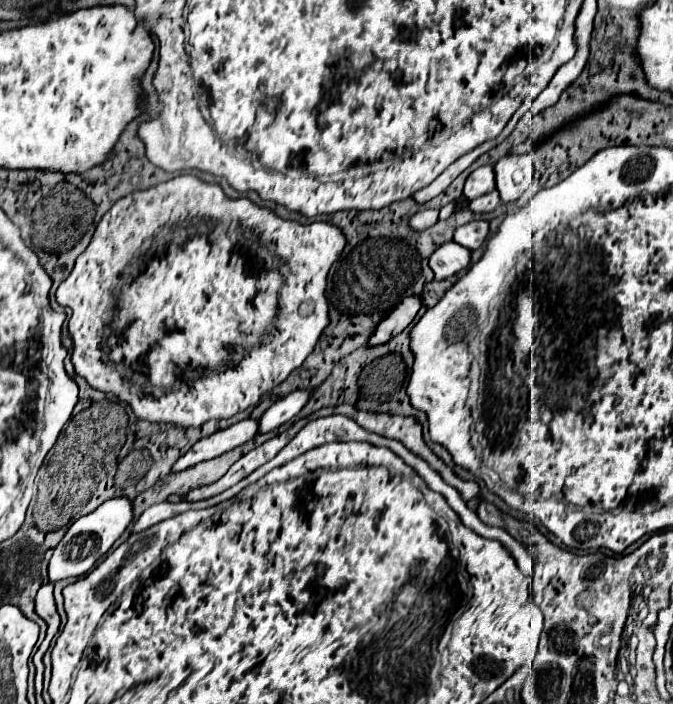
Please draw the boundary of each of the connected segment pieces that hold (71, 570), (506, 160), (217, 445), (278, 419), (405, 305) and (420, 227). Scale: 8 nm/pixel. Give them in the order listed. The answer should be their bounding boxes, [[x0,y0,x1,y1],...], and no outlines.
[[49,497,133,583],[495,155,533,203],[173,419,259,471],[261,389,315,433],[369,295,421,345],[411,209,439,231]]

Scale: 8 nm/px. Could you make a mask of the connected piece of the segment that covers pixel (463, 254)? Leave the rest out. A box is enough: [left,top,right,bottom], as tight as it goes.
[431,241,471,279]

